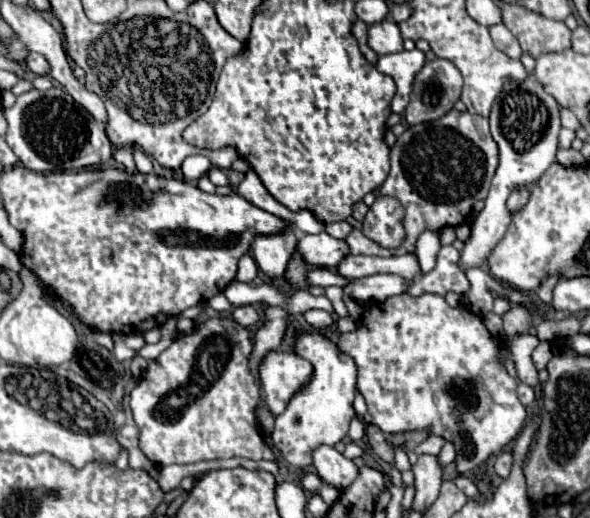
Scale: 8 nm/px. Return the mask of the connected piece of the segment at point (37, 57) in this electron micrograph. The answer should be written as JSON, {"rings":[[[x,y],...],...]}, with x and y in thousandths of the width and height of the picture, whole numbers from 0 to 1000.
{"rings":[[[51,100],[47,112],[44,112],[44,131],[58,143],[68,143],[68,147],[81,147],[85,143],[85,124],[81,116],[71,108],[71,104],[61,104],[61,100]]]}

